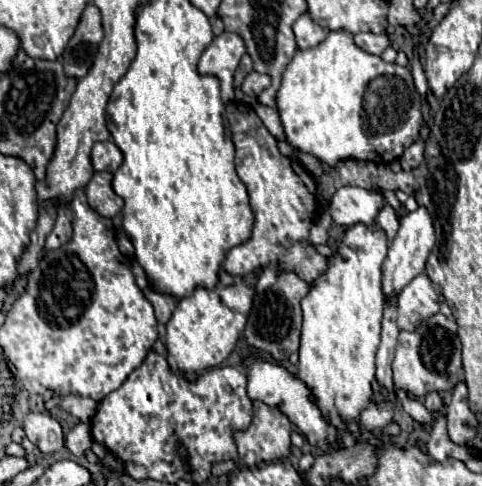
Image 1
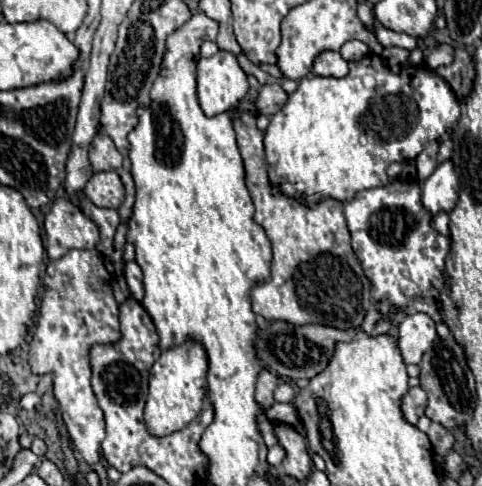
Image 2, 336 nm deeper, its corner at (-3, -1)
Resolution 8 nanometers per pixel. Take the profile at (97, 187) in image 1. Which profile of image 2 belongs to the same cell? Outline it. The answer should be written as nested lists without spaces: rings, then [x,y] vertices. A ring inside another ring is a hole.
[[[95,172],[85,186],[87,198],[99,208],[119,208],[125,198],[125,188],[117,172]]]

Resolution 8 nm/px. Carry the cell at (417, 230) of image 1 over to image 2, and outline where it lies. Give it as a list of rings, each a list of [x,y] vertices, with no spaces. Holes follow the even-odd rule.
[[[443,162],[435,168],[435,172],[423,182],[421,204],[435,218],[439,212],[451,212],[457,204],[459,178],[453,168],[453,162]]]

